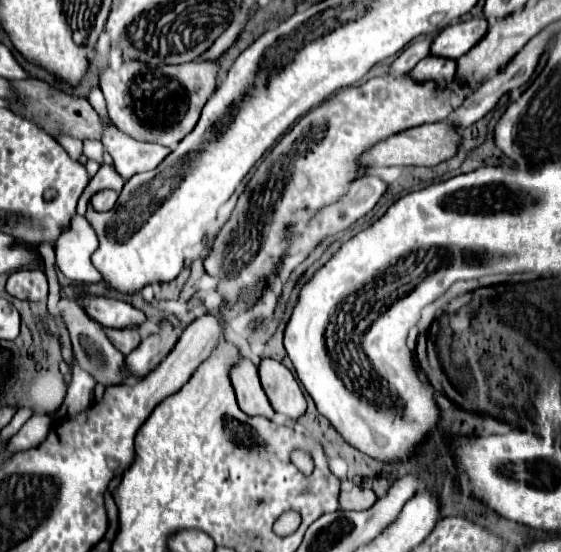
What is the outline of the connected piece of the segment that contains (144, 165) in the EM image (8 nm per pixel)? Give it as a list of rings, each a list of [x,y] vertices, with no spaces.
[[[102,121],[102,127],[104,127],[104,135],[102,135],[104,149],[112,155],[114,167],[124,181],[136,173],[152,171],[170,153],[170,149],[164,145],[144,143],[144,141],[140,143],[128,135],[124,135],[112,123],[106,125]]]

